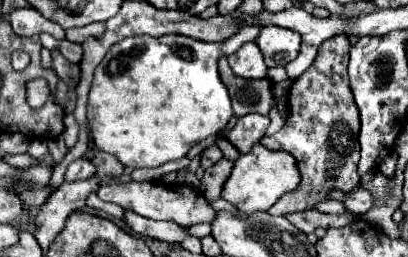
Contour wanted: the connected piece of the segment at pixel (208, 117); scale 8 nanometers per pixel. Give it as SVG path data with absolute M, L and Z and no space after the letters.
M244 27L242 31L220 43L206 43L184 35L138 35L116 43L96 67L88 97L88 121L96 149L114 155L126 169L160 167L168 161L178 161L186 157L192 145L220 133L234 111L216 63L222 57L238 51L240 45L244 45L246 41L254 41L258 33L260 31L256 27Z

